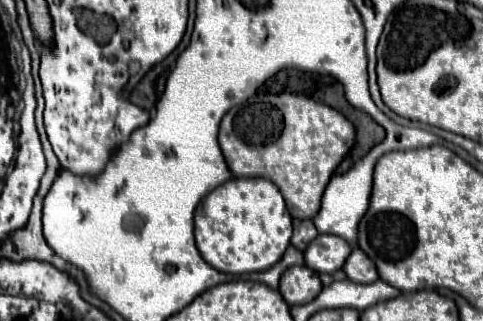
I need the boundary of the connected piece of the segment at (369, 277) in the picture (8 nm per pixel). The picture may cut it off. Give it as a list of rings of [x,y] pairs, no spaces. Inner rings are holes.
[[[356,247],[350,257],[346,259],[344,271],[348,275],[348,279],[356,281],[356,283],[374,283],[378,279],[378,269],[374,265],[374,261],[370,257],[366,257],[366,253]]]

